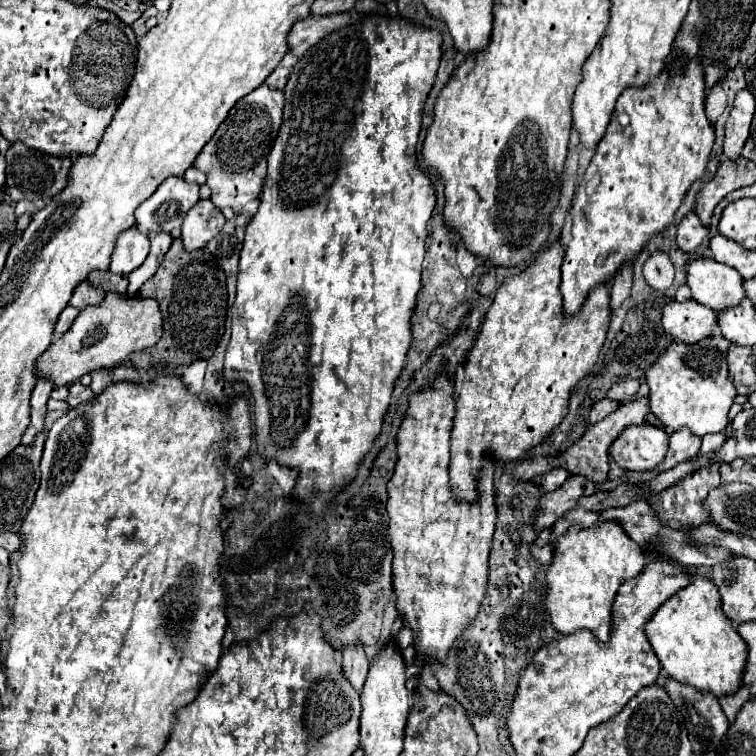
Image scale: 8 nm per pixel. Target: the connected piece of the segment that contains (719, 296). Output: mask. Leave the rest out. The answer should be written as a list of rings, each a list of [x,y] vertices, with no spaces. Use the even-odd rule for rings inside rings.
[[[700,257],[700,259],[692,259],[686,265],[686,285],[692,291],[692,299],[696,299],[698,303],[714,309],[716,313],[722,311],[724,307],[732,307],[738,305],[744,299],[744,289],[742,289],[742,277],[736,273],[736,269],[722,265],[718,261],[714,261],[712,257]]]

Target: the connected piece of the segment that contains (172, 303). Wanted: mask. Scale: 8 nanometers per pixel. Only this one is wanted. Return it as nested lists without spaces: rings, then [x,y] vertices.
[[[180,237],[174,239],[158,271],[142,285],[140,295],[158,299],[164,317],[164,335],[154,347],[130,357],[130,361],[136,367],[152,369],[152,363],[160,361],[172,363],[174,367],[182,367],[190,365],[196,359],[212,357],[224,333],[228,291],[226,291],[226,275],[220,269],[220,263],[206,249],[196,249],[188,253]]]

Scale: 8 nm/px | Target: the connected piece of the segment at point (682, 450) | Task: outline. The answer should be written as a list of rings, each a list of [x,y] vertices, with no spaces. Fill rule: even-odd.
[[[676,429],[670,435],[670,449],[666,453],[666,459],[656,465],[656,471],[668,471],[674,465],[686,461],[688,457],[694,457],[700,451],[700,437],[694,437],[694,433],[688,433],[688,429]]]

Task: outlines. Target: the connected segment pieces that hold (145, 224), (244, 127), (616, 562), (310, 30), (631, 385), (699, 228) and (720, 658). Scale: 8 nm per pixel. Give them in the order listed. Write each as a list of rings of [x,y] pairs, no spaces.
[[[168,177],[156,193],[136,209],[136,227],[144,233],[172,231],[182,225],[190,207],[200,199],[200,185],[184,181],[184,177]]]
[[[260,85],[232,107],[214,137],[196,157],[194,167],[206,173],[206,183],[212,189],[210,199],[218,209],[232,207],[236,213],[240,213],[248,201],[260,197],[262,183],[266,177],[266,157],[282,125],[282,107],[282,91],[270,89],[268,85]]]
[[[606,521],[590,529],[572,525],[554,543],[554,557],[546,573],[546,609],[550,623],[562,635],[588,629],[598,641],[608,641],[612,621],[612,601],[618,587],[638,577],[644,569],[644,553],[616,521]]]
[[[346,13],[340,15],[326,15],[326,17],[306,17],[302,21],[296,21],[294,27],[288,33],[288,49],[300,57],[304,55],[314,43],[318,43],[328,33],[336,31],[340,25],[348,25],[352,19]]]
[[[626,379],[626,381],[620,381],[620,383],[612,385],[610,391],[608,391],[608,397],[614,399],[614,401],[634,399],[638,387],[640,387],[640,381],[638,381],[638,379]]]
[[[690,211],[678,225],[678,233],[676,233],[678,247],[690,253],[704,241],[704,237],[708,237],[708,227],[702,225],[702,221],[696,217],[694,211]]]
[[[688,569],[690,583],[664,601],[644,625],[644,633],[662,665],[676,681],[710,691],[716,697],[730,695],[742,685],[746,665],[746,643],[738,635],[732,621],[724,615],[716,585],[698,569]]]

